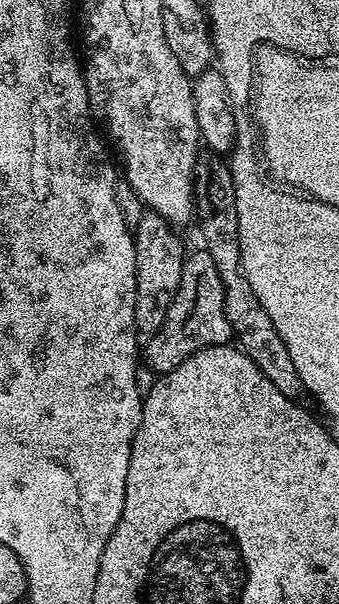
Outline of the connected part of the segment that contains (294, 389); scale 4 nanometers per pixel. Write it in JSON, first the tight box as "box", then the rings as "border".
{"box":[193,149,308,402],"border":[[[208,149],[197,156],[196,173],[193,175],[193,196],[195,202],[195,227],[201,230],[204,250],[211,253],[220,280],[224,287],[224,308],[234,338],[245,355],[259,366],[279,393],[293,402],[302,402],[308,396],[302,378],[295,370],[295,363],[283,344],[279,331],[271,322],[271,317],[258,305],[254,289],[243,276],[241,254],[239,253],[239,221],[235,213],[235,185],[231,181],[229,164],[220,154]]]}

